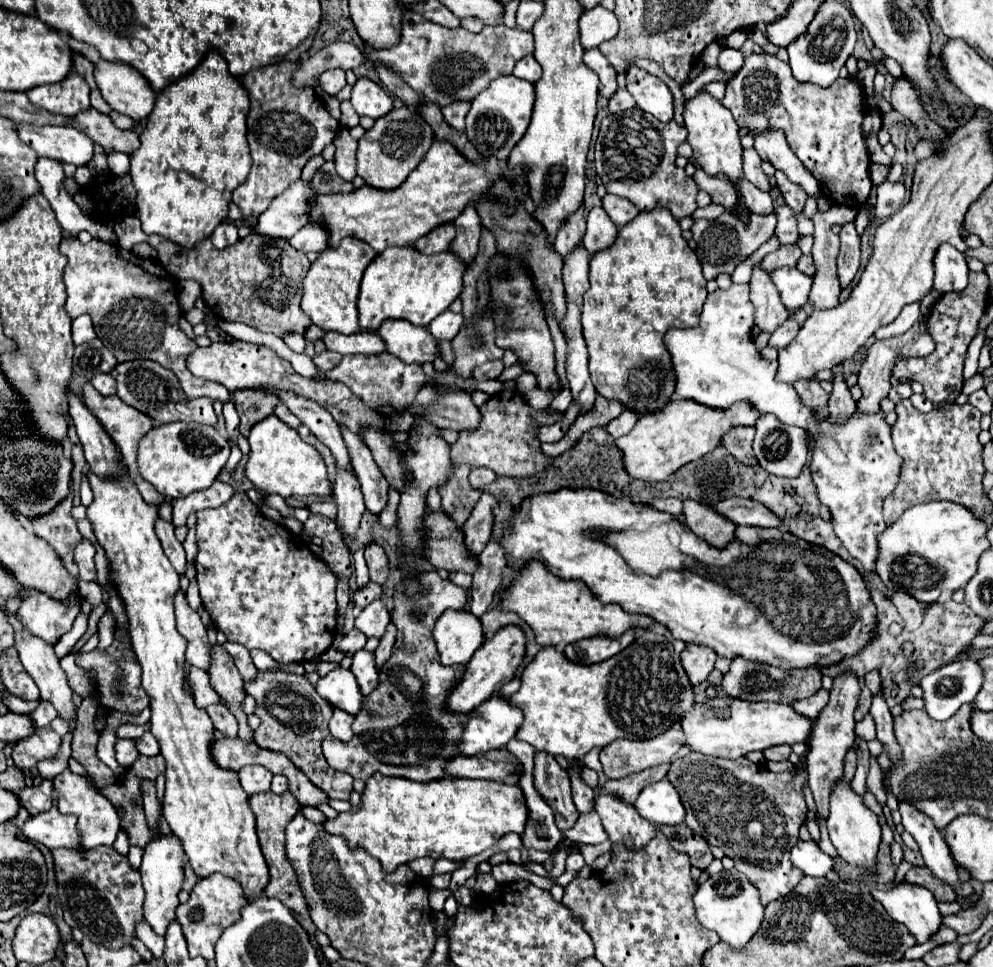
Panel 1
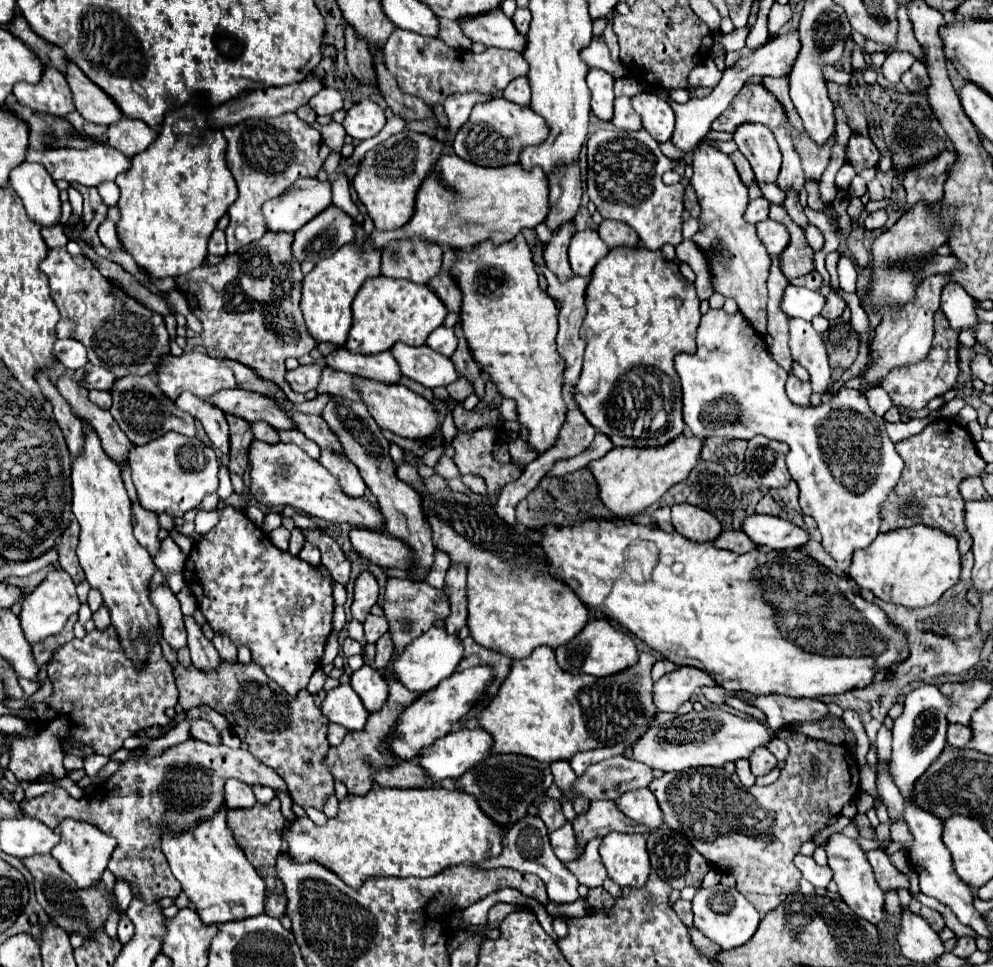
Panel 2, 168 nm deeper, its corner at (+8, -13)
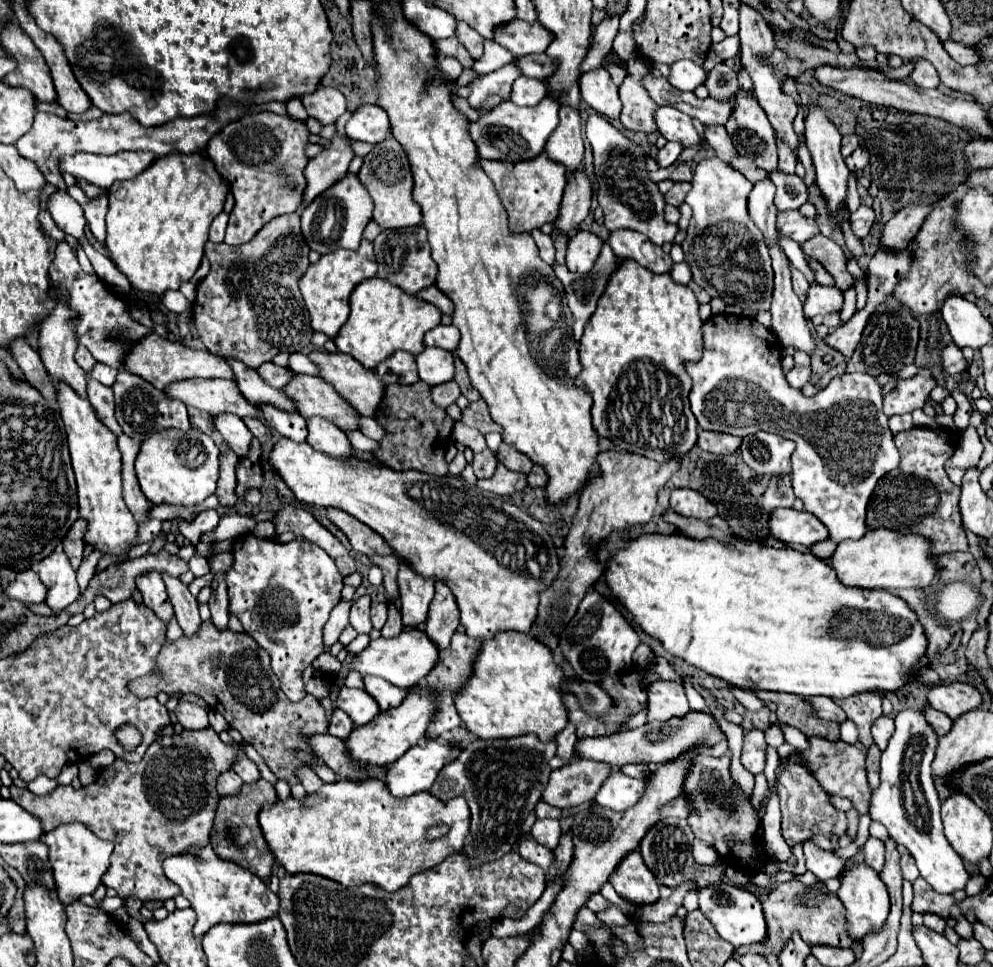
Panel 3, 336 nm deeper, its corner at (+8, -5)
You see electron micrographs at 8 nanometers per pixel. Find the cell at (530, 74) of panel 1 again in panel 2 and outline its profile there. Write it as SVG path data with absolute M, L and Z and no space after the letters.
M516 77L508 83L508 87L504 89L504 97L512 103L518 105L528 105L530 103L530 85L526 77Z

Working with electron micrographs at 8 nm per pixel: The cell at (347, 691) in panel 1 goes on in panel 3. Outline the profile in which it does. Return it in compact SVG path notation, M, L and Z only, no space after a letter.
M342 687L338 693L338 707L344 709L354 719L356 725L370 723L380 713L376 699L372 695L368 695L364 689Z

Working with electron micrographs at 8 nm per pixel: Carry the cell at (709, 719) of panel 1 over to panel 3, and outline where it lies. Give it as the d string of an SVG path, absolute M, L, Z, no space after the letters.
M688 713L684 719L674 717L666 723L646 723L638 729L630 729L630 731L622 731L622 733L578 739L576 755L580 759L592 759L592 761L608 763L616 769L620 769L626 763L660 765L660 763L676 759L680 753L692 749L698 743L706 743L706 745L712 747L722 739L726 739L726 735L722 733L722 729L718 727L718 723L712 715L708 715L708 713Z

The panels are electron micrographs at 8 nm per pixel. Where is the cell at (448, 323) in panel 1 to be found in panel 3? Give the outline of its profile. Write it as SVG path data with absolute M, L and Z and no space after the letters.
M438 325L424 337L424 345L440 347L446 351L456 351L458 341L460 341L460 331L454 325Z

